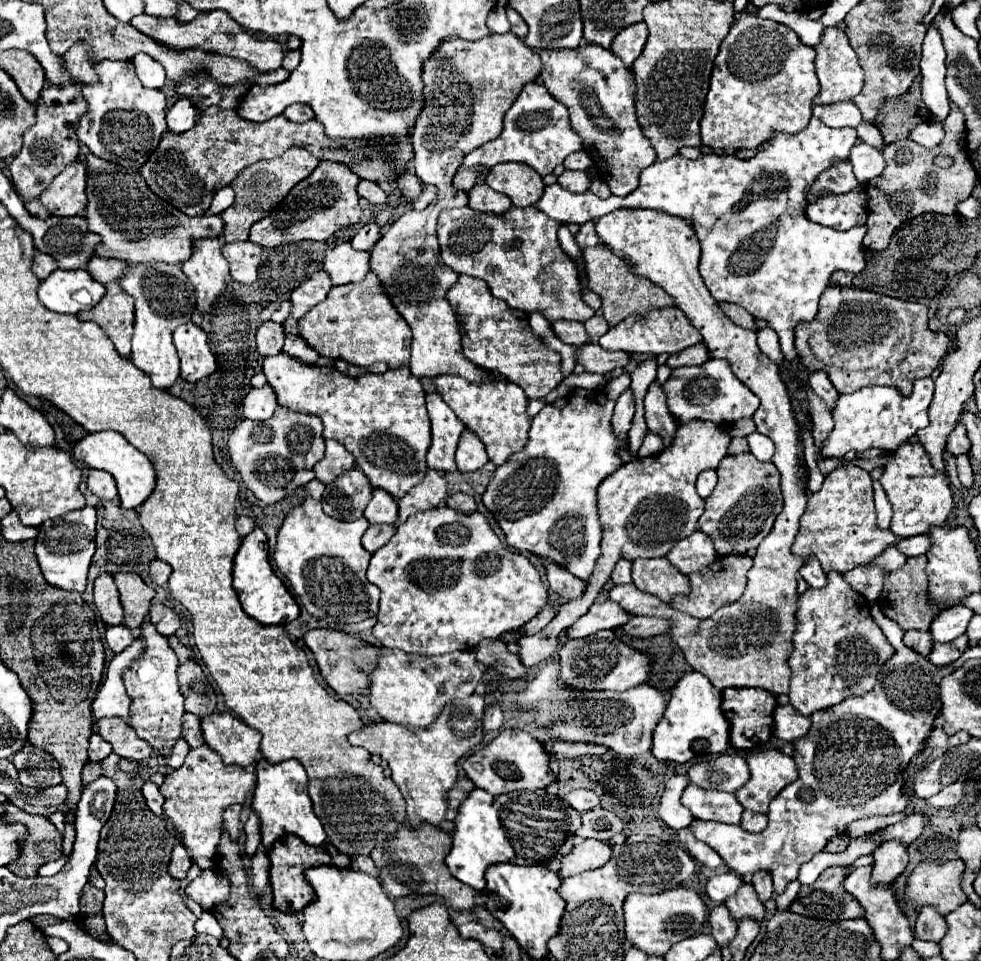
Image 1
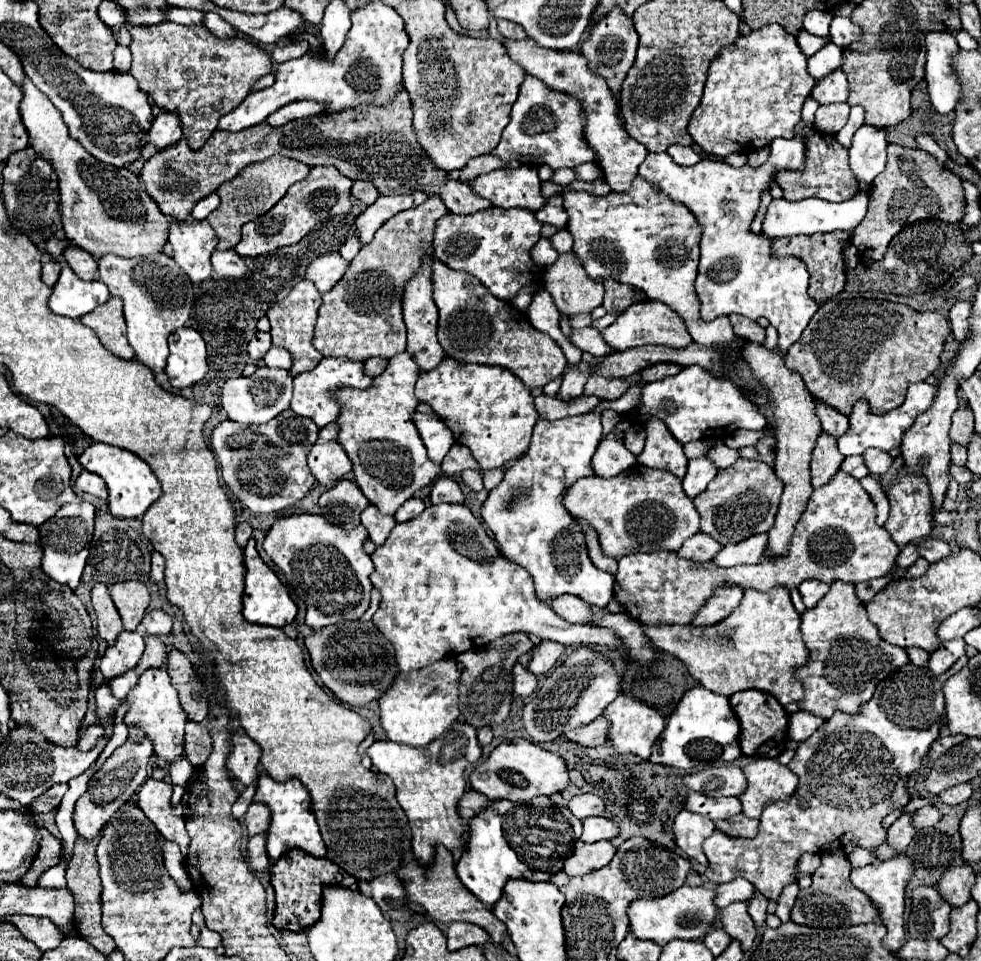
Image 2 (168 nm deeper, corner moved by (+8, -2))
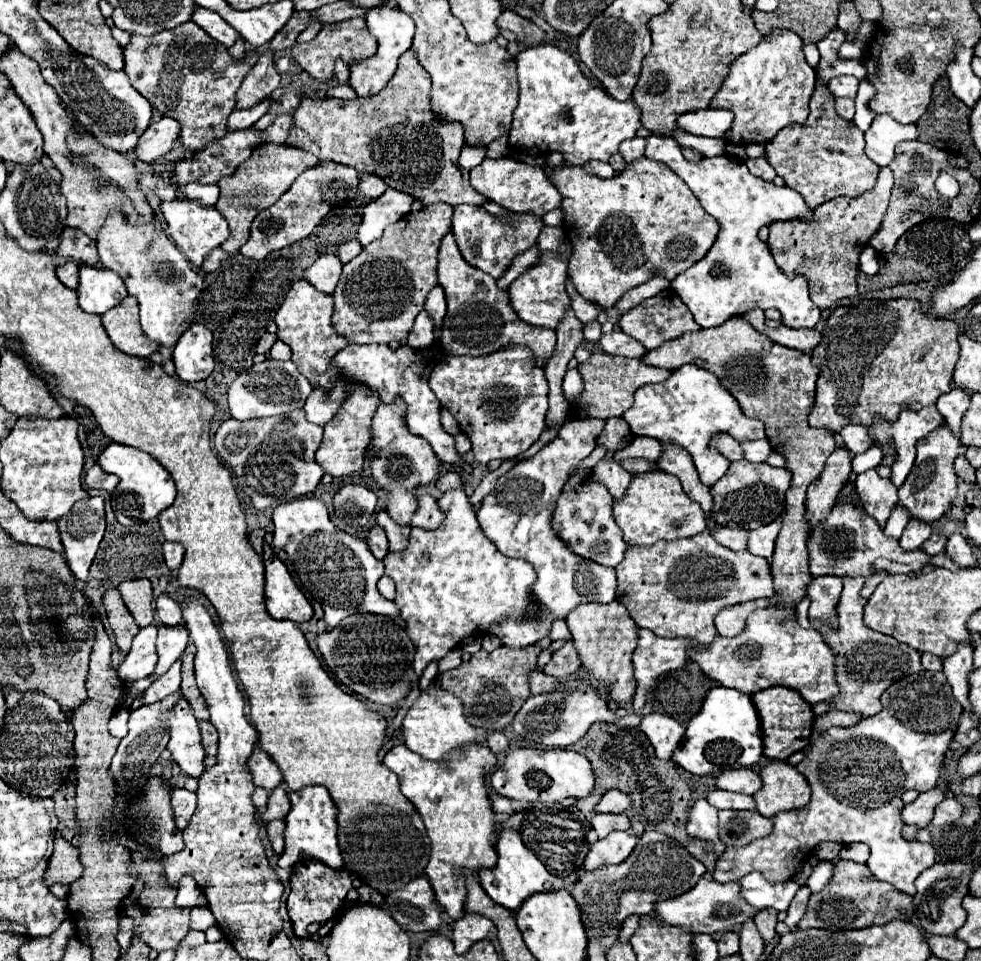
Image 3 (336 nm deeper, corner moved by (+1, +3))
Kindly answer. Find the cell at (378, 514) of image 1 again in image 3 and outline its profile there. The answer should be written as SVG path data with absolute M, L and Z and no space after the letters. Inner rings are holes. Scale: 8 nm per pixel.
M385 511L377 513L377 521L381 521L381 527L385 529L385 533L387 533L387 537L389 537L389 549L391 549L393 553L397 553L397 551L401 551L401 549L405 549L405 547L409 545L411 527L401 527L401 525L397 525L395 521L391 521L391 517L389 517Z

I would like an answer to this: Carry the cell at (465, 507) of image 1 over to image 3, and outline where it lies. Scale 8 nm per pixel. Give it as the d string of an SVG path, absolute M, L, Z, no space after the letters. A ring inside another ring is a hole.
M447 471L443 473L437 481L435 481L437 489L441 491L449 491L449 489L457 489L457 487L463 487L463 479L461 479L461 473L457 471Z

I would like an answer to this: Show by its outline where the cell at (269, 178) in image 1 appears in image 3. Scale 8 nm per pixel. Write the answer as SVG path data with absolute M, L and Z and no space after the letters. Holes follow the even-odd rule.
M263 143L253 149L251 157L237 167L237 171L225 179L221 179L217 185L221 189L217 209L225 215L229 223L229 239L221 245L223 251L235 253L241 249L241 245L249 239L249 227L259 211L271 207L289 187L291 183L309 167L315 167L319 159L313 153L307 153L297 147L281 147L273 143Z

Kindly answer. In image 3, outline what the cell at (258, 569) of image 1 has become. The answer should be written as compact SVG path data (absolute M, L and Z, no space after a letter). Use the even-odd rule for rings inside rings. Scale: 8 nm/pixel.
M265 545L263 549L263 565L265 565L265 605L269 615L275 619L289 619L295 623L309 621L313 617L311 603L295 585L287 567L269 545Z

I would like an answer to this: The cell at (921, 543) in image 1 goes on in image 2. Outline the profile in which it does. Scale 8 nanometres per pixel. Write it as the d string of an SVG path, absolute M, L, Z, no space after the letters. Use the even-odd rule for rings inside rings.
M926 538L926 540L918 542L916 548L918 548L918 554L922 558L926 558L928 562L938 562L946 554L950 554L950 546L946 542L942 542L942 540L934 540L934 538Z

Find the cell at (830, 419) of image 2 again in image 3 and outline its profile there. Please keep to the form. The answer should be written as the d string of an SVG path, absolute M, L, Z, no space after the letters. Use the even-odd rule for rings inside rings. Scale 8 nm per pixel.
M847 425L847 429L841 431L841 437L845 441L845 447L855 455L865 453L871 445L875 445L873 439L867 433L867 427L863 427L863 425L859 425L859 427L857 425Z

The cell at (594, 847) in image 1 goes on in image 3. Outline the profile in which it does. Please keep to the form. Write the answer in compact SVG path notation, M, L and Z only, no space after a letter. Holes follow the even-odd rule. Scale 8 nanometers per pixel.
M611 831L605 839L599 839L595 845L591 845L583 867L587 871L593 871L601 865L623 863L635 849L637 841L639 839L635 835L629 835L627 831Z

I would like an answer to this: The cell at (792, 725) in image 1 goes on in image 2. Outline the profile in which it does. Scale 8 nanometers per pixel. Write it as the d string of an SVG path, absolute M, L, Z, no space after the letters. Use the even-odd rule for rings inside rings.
M798 710L788 716L788 738L794 742L804 742L822 724L824 724L824 718L818 718L810 712Z

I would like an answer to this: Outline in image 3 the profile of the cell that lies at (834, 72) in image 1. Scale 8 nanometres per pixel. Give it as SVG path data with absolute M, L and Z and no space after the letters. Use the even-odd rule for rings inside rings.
M841 75L835 77L833 81L829 81L829 89L833 91L835 97L855 97L857 95L857 87L859 87L859 79L853 75Z

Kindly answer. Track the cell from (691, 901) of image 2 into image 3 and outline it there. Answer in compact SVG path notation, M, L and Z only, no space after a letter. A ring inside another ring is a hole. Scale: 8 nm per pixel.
M701 879L689 893L683 893L681 897L669 899L669 901L659 901L655 915L663 919L667 925L675 927L687 927L693 933L723 933L731 931L735 925L743 925L745 921L753 919L757 909L749 905L741 895L741 885L739 883L717 883L709 879Z

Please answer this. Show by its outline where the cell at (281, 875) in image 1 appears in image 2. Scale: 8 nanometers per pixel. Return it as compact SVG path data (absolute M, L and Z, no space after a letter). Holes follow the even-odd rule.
M294 848L270 866L270 882L276 892L274 926L286 930L304 930L320 918L320 898L324 884L342 884L346 888L358 888L356 878L344 872L328 858L314 858L300 848Z

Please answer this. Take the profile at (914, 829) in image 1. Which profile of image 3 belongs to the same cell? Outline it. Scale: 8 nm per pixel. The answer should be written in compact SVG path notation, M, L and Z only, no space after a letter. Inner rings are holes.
M947 797L945 801L941 801L941 803L937 805L937 809L935 809L935 815L933 815L933 819L931 819L929 827L949 825L949 823L957 821L957 819L961 817L961 813L963 813L963 805L961 805L957 799L953 799L953 797Z

